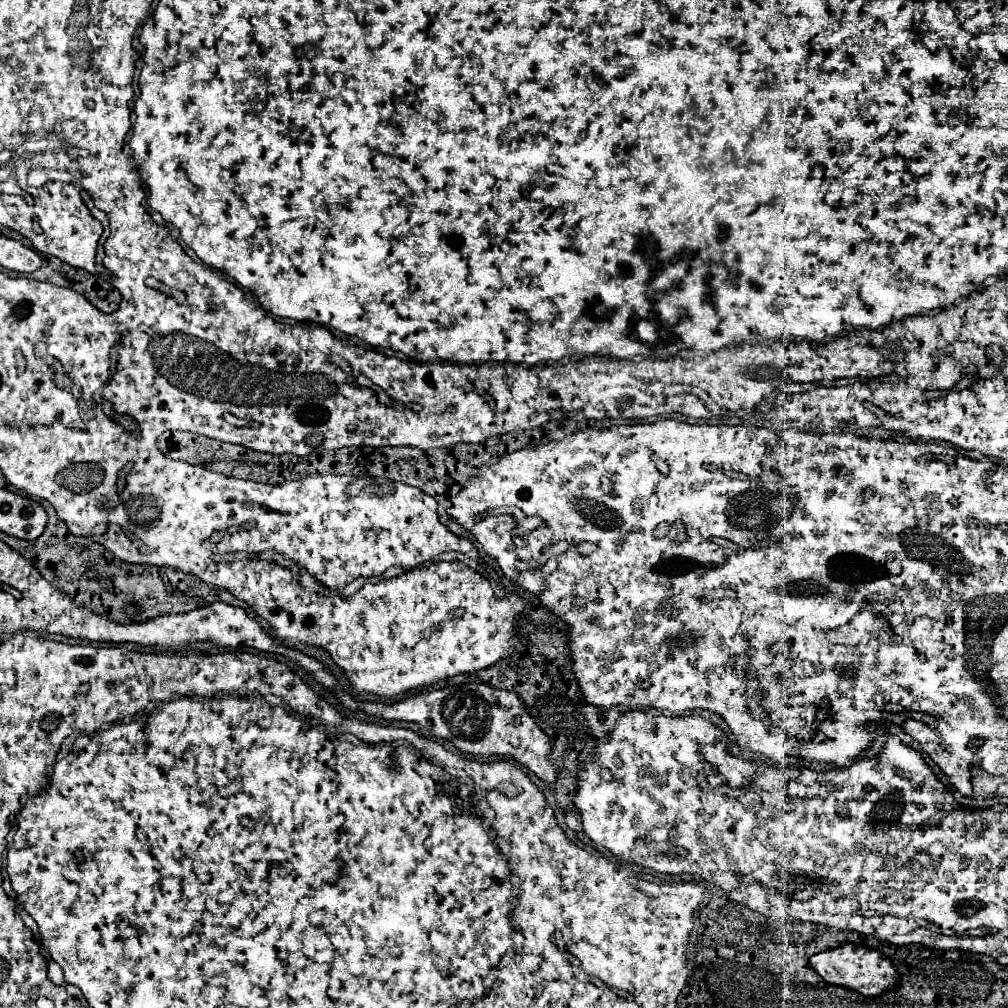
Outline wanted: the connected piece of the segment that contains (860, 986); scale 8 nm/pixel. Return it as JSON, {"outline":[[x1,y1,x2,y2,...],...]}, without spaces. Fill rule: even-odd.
{"outline":[[851,943,813,955,809,959,809,965,827,983,853,989,865,997,879,997,885,989,889,989,889,985,893,985,893,981,897,981,897,969,893,969,893,963,889,961,889,957,885,957,881,951,875,951,869,947,855,947]]}

